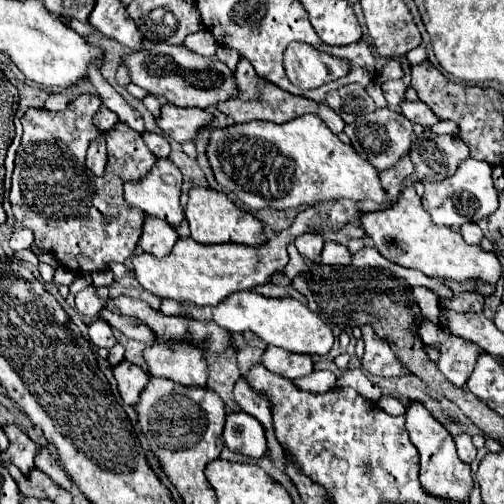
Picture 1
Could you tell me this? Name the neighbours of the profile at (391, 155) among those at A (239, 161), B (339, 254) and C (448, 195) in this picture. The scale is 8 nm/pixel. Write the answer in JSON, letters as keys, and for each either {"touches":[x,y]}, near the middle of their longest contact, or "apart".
{"A":{"touches":[365,158]},"B":"apart","C":"apart"}

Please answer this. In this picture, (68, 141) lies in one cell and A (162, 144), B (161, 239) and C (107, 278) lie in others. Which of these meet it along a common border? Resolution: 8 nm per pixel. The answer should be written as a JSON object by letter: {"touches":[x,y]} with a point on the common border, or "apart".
{"A":{"touches":[148,147]},"B":{"touches":[141,229]},"C":{"touches":[98,270]}}

